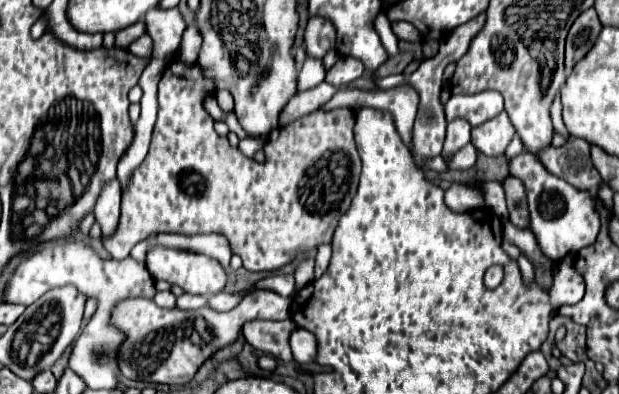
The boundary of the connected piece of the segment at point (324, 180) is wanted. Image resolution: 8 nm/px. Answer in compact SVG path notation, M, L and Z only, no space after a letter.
M173 60L167 64L159 82L159 116L149 154L135 170L127 192L123 192L117 232L103 242L115 260L127 258L137 242L157 232L185 236L223 234L229 240L231 252L241 256L243 266L251 272L281 270L299 254L307 254L319 244L331 244L339 216L349 208L361 174L361 160L353 140L355 112L351 108L311 112L287 126L275 128L265 144L265 162L259 164L253 158L245 158L237 148L231 148L227 138L221 138L213 130L215 120L203 106L205 98L213 92L215 80L211 80L197 62L185 64L183 60Z

